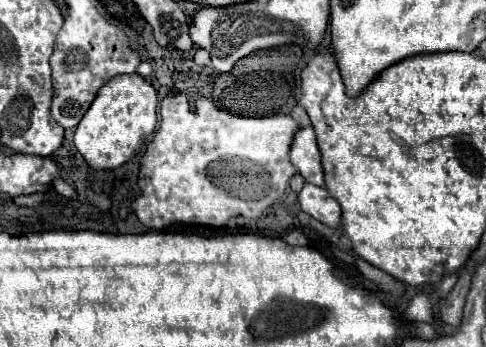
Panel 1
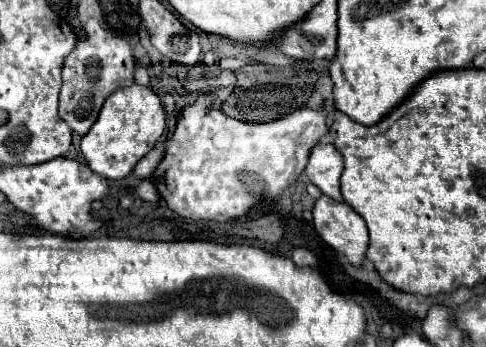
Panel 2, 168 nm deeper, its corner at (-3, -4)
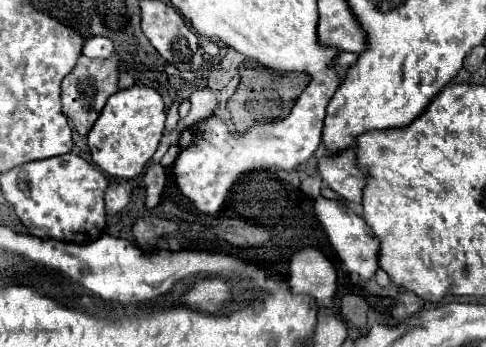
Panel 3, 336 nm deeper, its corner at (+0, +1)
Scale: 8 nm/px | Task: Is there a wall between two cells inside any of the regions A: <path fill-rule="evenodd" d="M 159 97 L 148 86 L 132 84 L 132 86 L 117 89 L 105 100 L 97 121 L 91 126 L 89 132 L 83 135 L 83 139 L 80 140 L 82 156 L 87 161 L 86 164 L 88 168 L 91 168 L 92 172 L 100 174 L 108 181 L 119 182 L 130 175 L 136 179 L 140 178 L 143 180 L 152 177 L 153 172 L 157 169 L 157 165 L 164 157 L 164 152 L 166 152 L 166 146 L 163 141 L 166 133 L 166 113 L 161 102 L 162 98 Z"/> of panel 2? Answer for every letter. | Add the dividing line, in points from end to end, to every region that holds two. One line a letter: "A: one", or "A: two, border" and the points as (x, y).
A: two, border (162, 140), (160, 139), (134, 166), (132, 174)

